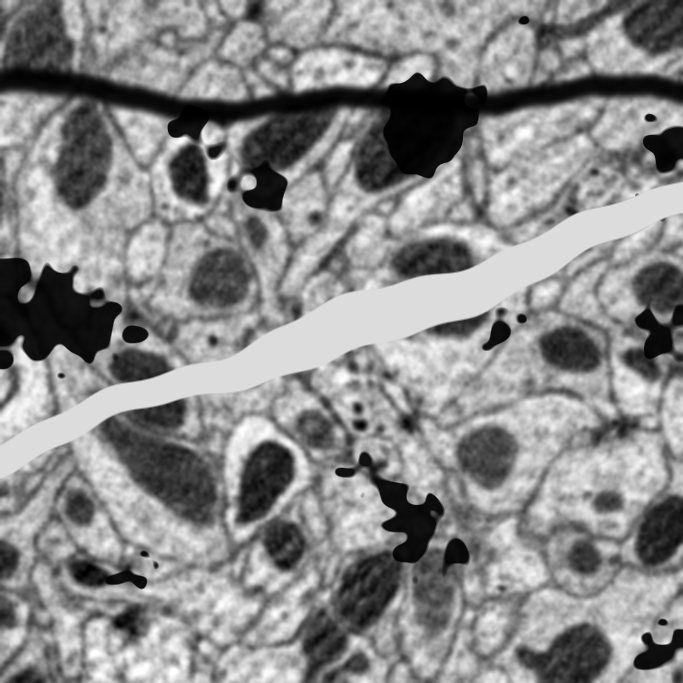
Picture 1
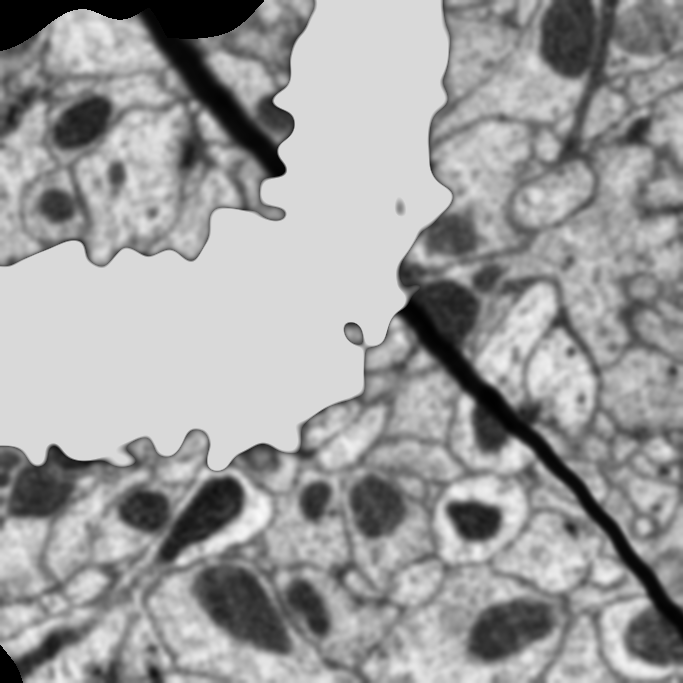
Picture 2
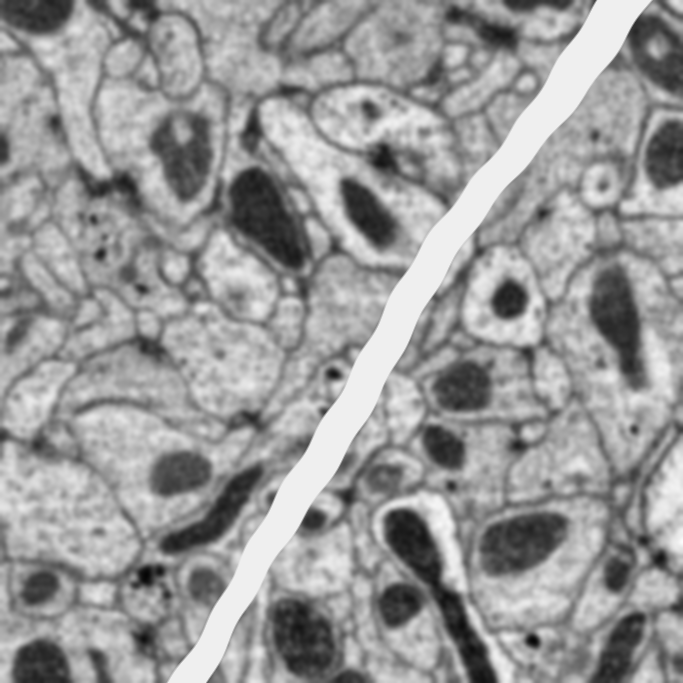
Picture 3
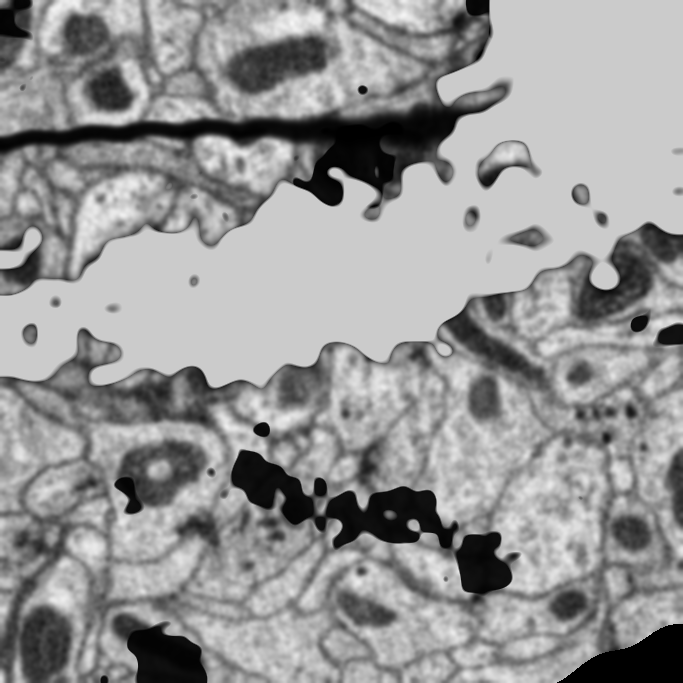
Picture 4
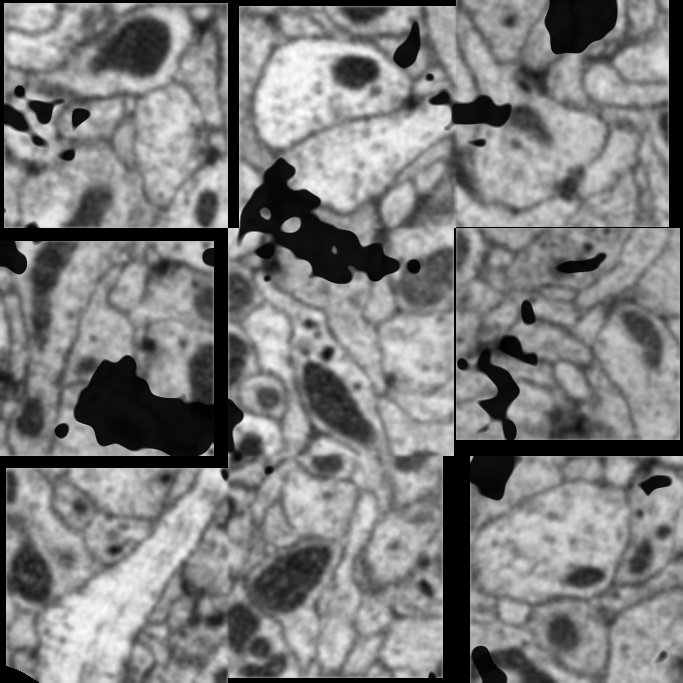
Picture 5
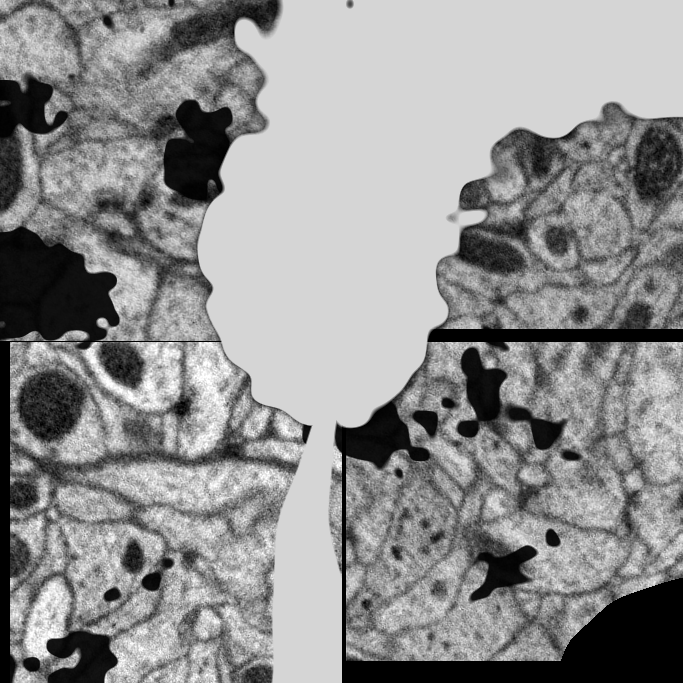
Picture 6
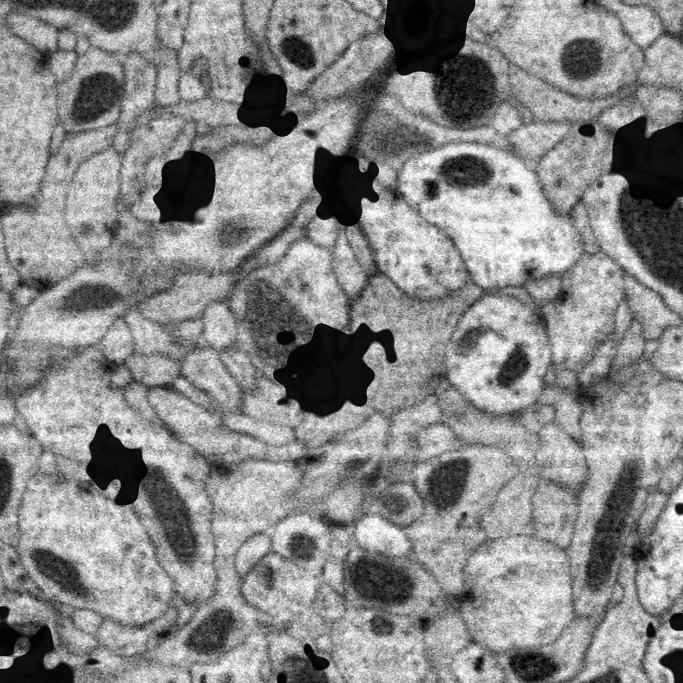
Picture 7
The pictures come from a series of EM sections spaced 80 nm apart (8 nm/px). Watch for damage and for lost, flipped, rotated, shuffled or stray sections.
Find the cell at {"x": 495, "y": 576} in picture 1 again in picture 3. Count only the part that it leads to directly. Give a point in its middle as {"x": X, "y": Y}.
{"x": 103, "y": 593}

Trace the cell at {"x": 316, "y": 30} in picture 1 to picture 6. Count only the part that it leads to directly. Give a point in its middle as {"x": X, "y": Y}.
{"x": 48, "y": 413}

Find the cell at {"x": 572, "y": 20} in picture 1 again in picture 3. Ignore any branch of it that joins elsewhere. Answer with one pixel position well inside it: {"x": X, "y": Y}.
{"x": 118, "y": 2}

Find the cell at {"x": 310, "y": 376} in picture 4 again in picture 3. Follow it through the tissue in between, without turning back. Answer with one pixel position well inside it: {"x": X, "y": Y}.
{"x": 244, "y": 285}

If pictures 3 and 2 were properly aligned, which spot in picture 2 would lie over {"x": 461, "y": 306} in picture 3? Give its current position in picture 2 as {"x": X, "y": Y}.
{"x": 457, "y": 473}

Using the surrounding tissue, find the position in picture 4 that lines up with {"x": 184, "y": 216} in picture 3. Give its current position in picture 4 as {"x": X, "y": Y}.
{"x": 230, "y": 455}

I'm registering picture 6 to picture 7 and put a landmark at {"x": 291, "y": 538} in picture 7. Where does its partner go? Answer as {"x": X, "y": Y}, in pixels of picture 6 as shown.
{"x": 558, "y": 253}

